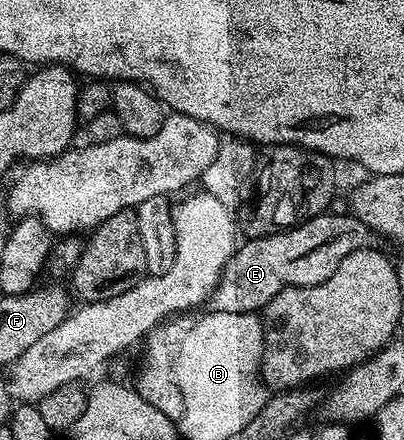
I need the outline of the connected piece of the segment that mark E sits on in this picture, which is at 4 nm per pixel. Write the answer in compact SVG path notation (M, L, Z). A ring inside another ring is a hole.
M335 210L312 216L283 232L245 239L233 252L230 262L226 262L218 286L212 291L211 311L259 313L284 288L305 288L326 282L326 278L338 270L338 262L342 262L346 254L369 247L373 240L373 233L358 217L343 216Z

